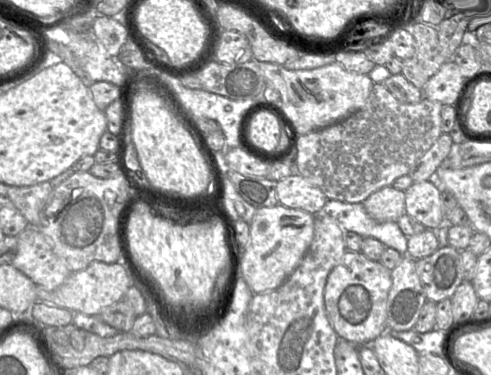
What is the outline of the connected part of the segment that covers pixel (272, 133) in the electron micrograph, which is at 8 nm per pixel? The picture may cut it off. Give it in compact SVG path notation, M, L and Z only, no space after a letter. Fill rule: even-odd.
M262 110L256 113L250 120L248 136L250 141L267 151L276 151L281 139L285 134L283 121L277 115Z

